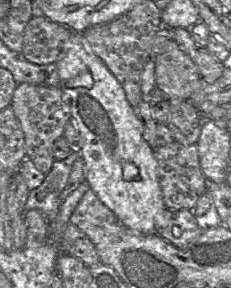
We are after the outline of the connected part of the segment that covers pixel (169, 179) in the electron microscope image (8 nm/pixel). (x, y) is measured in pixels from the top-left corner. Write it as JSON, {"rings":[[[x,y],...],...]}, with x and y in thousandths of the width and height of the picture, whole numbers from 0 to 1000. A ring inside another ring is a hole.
{"rings":[[[749,490],[662,521],[684,566],[684,618],[719,726],[835,729],[861,684],[896,660],[896,622],[866,580],[853,503]]]}

